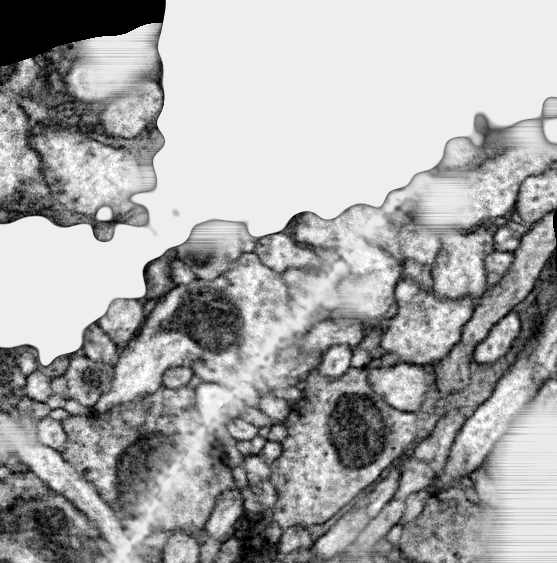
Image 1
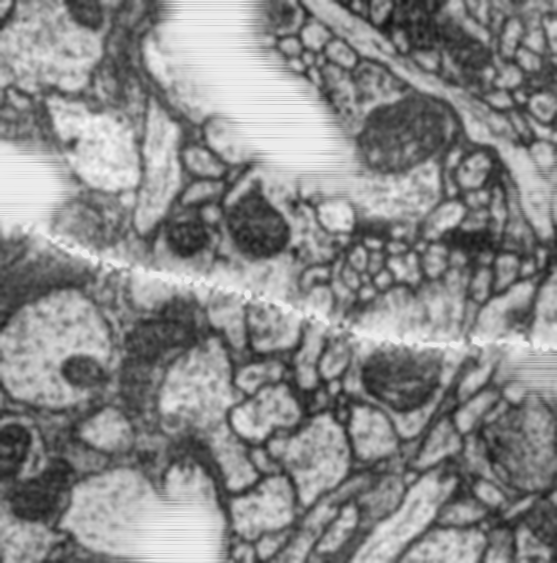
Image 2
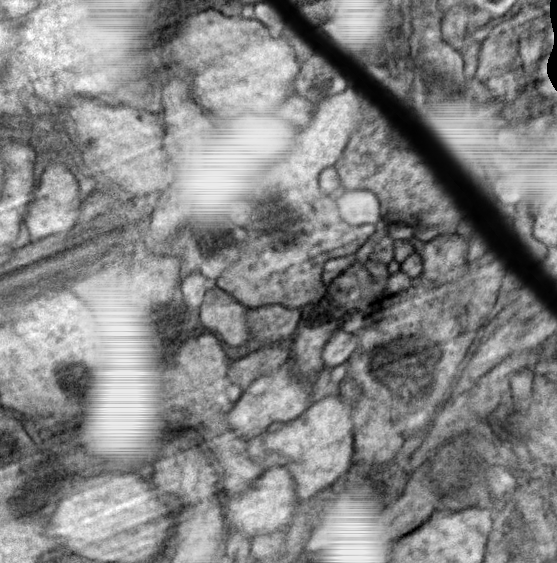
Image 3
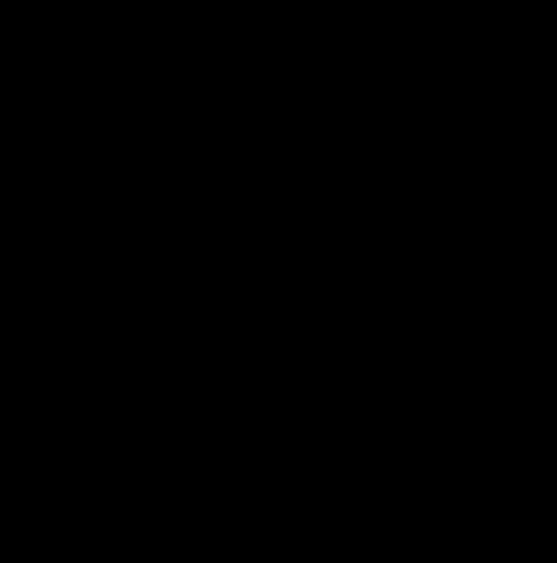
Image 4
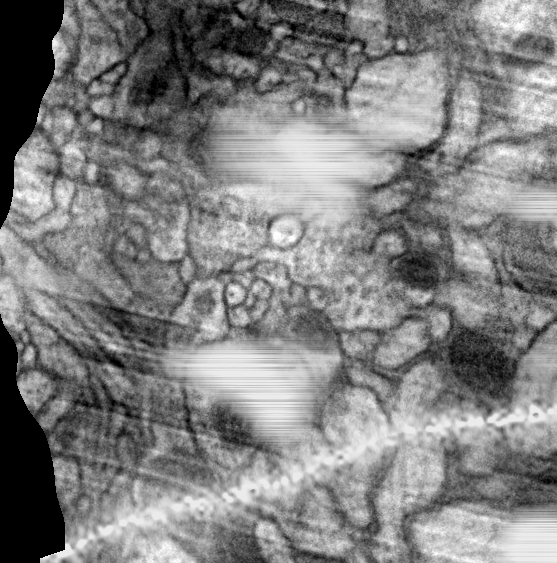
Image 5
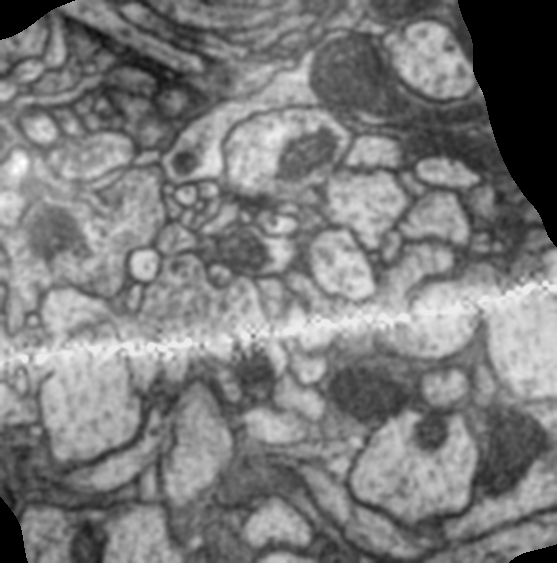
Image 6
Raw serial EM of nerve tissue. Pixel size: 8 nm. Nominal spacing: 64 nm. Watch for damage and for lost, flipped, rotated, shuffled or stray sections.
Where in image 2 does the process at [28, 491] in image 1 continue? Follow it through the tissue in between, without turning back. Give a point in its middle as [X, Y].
[381, 5]

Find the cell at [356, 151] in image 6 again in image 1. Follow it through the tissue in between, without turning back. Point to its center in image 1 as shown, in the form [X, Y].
[402, 386]

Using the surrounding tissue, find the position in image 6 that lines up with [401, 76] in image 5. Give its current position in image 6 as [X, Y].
[65, 421]

